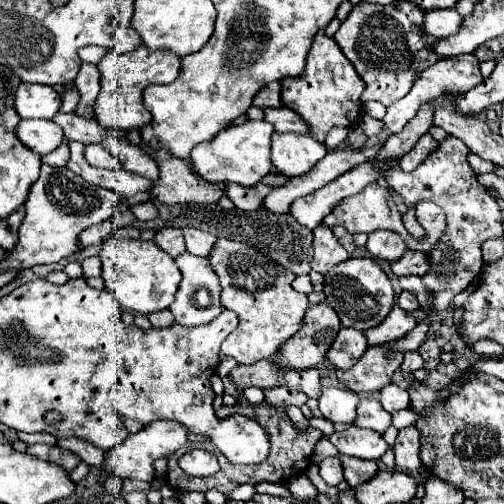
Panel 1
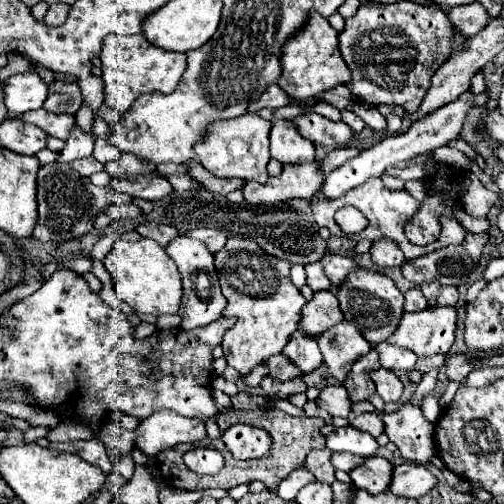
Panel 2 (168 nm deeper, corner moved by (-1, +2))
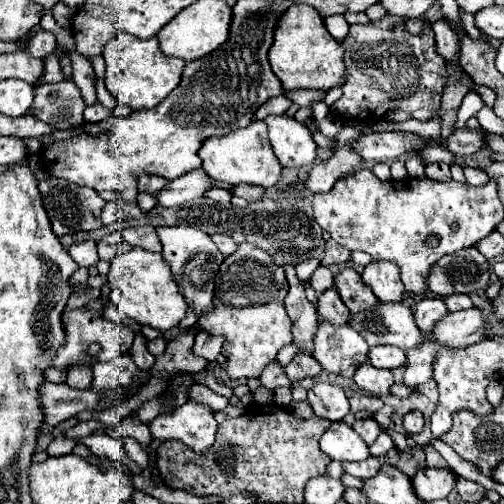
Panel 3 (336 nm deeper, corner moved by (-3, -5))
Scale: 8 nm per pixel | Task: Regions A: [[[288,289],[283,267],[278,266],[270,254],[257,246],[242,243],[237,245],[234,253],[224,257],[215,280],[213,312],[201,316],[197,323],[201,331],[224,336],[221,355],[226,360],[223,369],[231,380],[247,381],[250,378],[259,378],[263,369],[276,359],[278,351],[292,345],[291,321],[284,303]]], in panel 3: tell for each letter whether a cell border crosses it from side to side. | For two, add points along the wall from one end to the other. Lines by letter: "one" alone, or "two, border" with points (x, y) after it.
A: one

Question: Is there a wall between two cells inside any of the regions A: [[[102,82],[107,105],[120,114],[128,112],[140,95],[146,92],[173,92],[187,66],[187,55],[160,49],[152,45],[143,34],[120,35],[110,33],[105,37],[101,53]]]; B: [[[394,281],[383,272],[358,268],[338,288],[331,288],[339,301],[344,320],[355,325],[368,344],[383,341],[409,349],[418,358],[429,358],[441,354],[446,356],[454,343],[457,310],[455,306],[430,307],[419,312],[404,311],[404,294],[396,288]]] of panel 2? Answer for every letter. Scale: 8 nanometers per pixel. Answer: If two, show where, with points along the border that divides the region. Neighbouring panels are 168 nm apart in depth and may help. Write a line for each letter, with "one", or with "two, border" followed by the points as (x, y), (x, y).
A: one
B: two, border (404, 311), (399, 320), (398, 327), (387, 340)

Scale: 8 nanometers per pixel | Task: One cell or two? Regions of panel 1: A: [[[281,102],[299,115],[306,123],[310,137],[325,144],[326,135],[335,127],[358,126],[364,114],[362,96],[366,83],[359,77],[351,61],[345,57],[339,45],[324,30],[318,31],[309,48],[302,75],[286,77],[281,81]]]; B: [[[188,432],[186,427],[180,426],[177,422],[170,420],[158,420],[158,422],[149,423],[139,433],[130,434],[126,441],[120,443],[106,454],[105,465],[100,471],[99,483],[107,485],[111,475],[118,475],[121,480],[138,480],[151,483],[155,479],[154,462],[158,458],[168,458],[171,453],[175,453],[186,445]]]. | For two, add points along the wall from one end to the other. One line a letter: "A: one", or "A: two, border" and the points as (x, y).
A: one
B: one

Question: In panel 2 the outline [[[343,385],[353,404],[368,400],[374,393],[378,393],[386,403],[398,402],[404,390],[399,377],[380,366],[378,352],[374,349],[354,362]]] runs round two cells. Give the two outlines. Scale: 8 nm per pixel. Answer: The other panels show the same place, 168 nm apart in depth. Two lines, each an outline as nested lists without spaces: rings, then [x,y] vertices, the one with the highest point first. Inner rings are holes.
[[[371,349],[368,355],[360,357],[354,362],[343,382],[353,404],[368,400],[370,395],[376,393],[370,373],[379,368],[379,355],[374,349]]]
[[[381,367],[370,373],[370,377],[375,385],[376,393],[386,403],[398,402],[404,390],[402,381],[394,375],[393,371]]]

